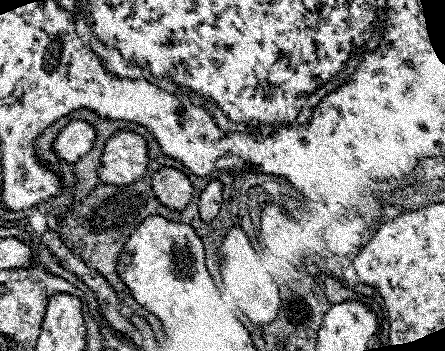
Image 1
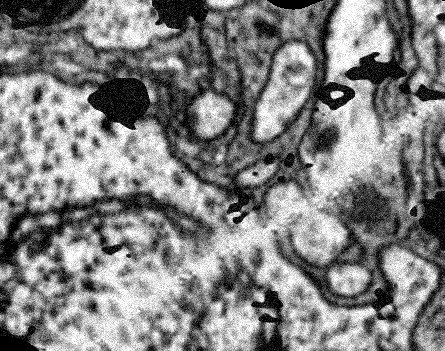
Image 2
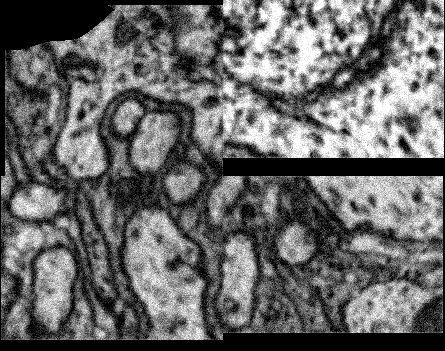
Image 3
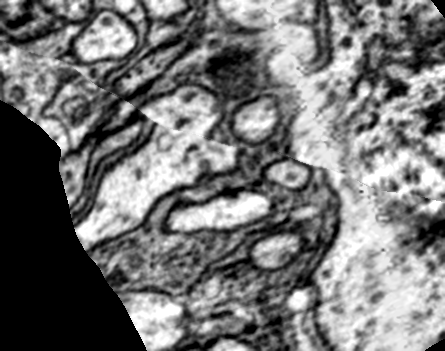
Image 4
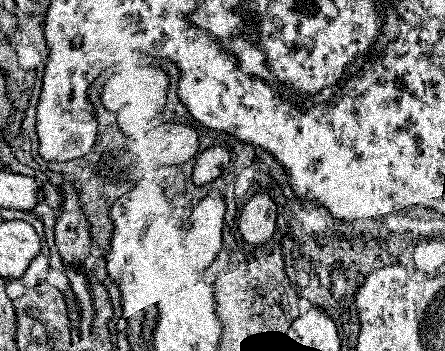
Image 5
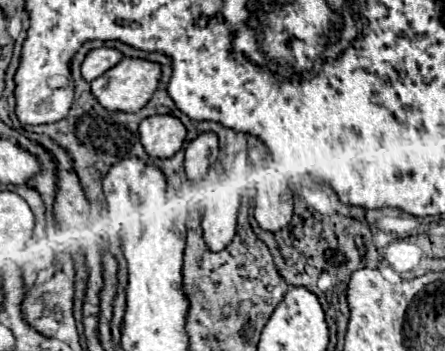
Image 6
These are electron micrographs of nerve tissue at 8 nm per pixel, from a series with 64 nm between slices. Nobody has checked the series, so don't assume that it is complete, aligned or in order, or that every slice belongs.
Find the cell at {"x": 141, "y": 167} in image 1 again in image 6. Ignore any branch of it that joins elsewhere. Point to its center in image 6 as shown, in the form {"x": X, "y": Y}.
{"x": 125, "y": 89}

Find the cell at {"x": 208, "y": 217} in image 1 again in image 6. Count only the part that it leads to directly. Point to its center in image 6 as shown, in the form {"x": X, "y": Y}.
{"x": 205, "y": 148}

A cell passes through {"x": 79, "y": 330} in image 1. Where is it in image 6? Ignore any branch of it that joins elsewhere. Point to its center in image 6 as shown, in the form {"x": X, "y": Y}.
{"x": 7, "y": 221}

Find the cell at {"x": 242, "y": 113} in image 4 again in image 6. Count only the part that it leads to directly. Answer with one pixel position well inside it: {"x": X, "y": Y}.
{"x": 163, "y": 135}

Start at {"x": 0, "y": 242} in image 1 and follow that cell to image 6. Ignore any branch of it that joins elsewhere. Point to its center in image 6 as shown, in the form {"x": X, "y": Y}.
{"x": 1, "y": 162}

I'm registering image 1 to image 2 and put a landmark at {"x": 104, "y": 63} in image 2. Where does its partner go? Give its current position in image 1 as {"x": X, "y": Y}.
{"x": 410, "y": 192}

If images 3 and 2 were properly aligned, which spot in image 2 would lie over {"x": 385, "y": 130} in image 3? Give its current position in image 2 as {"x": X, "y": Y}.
{"x": 47, "y": 163}

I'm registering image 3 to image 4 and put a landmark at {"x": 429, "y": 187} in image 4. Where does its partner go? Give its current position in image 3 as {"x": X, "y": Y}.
{"x": 333, "y": 34}

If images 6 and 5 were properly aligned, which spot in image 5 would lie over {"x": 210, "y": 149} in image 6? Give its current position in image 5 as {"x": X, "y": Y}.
{"x": 226, "y": 155}

